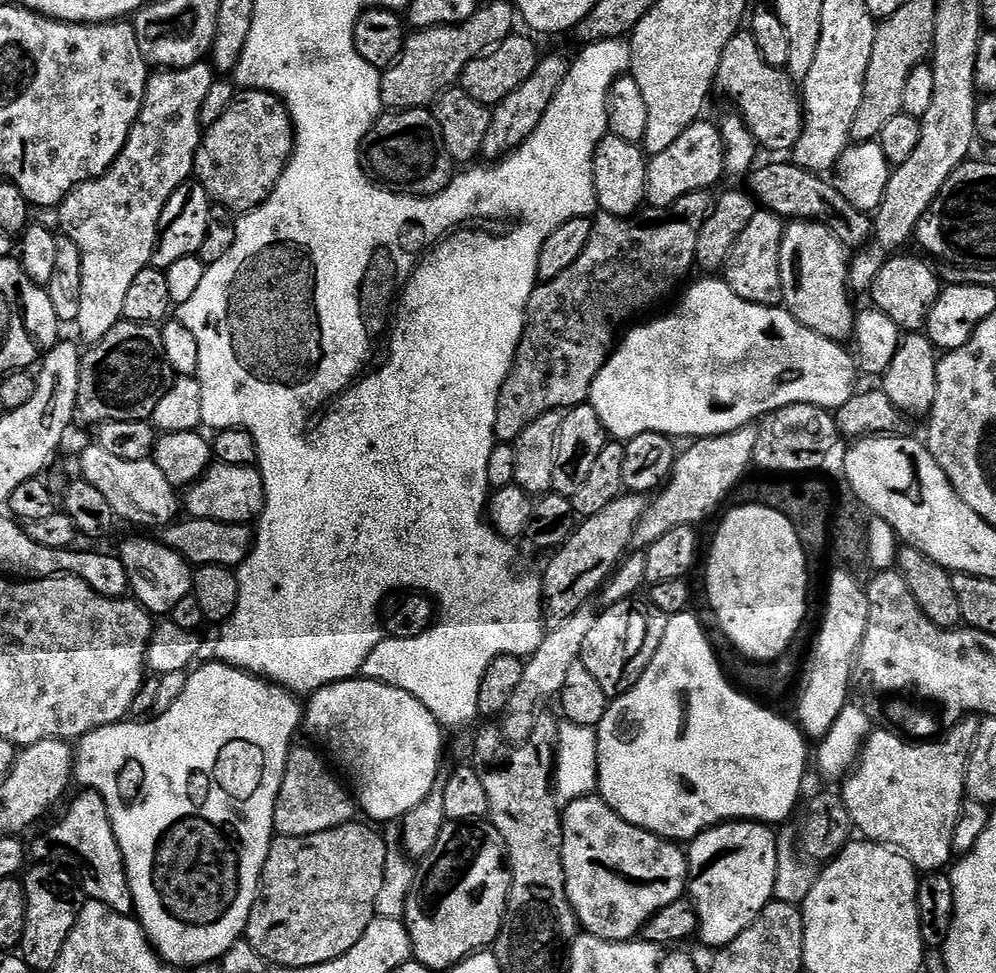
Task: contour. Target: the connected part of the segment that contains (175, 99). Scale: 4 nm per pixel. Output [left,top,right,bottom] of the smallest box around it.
[58,62,214,346]

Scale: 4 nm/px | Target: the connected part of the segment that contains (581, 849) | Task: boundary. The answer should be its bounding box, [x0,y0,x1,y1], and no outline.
[562,795,688,940]

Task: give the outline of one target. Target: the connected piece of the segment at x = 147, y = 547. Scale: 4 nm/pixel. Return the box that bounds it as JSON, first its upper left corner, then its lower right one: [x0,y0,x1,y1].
[118,536,193,617]

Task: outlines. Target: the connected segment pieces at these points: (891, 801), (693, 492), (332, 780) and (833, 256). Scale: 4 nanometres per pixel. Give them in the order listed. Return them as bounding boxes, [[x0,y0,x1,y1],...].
[[842,718,977,873],[632,426,759,550],[274,746,358,835],[780,220,857,342]]

